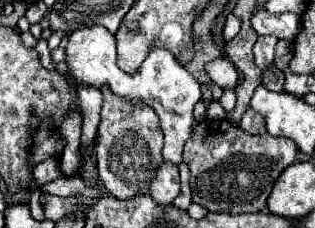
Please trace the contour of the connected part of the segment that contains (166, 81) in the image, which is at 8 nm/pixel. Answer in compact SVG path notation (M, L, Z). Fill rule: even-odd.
M89 26L75 30L69 36L67 44L67 64L69 64L69 74L77 80L77 84L85 86L95 86L101 88L107 84L113 94L125 96L133 102L143 100L149 104L157 116L161 130L165 134L165 148L163 148L163 160L169 164L181 164L181 152L183 144L187 142L187 136L191 136L193 128L193 106L201 98L199 82L177 62L175 56L171 56L169 50L163 48L153 48L143 62L143 66L135 74L127 74L117 66L117 48L115 48L115 34L107 32L103 26Z

